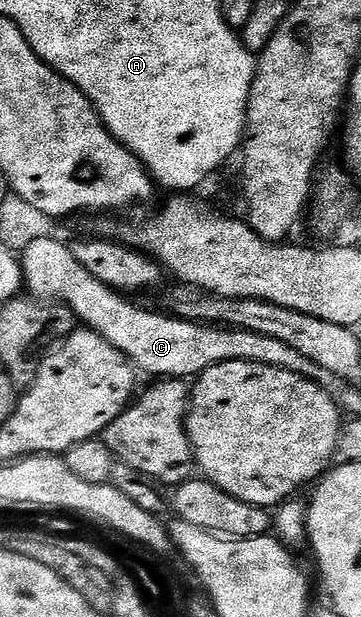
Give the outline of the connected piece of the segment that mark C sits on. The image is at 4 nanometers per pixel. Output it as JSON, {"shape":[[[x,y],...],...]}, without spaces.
{"shape":[[[48,237],[33,239],[21,252],[21,268],[23,284],[30,296],[41,301],[62,303],[68,310],[71,308],[83,320],[80,322],[86,328],[97,331],[124,353],[140,374],[152,373],[155,379],[194,379],[217,363],[253,361],[300,373],[302,377],[309,377],[324,387],[332,384],[331,374],[277,339],[250,333],[248,329],[185,321],[182,317],[168,315],[163,311],[154,313],[151,309],[138,309],[131,302],[134,300],[120,295],[101,283],[101,279],[89,275],[89,271],[85,271],[85,267],[73,259],[70,244],[54,242]]]}

